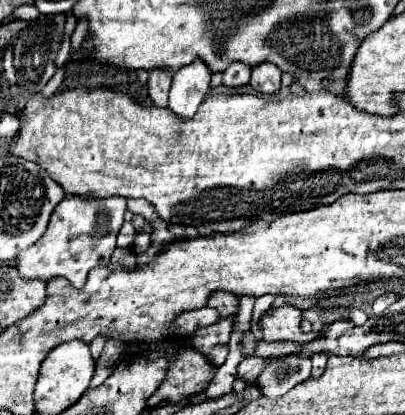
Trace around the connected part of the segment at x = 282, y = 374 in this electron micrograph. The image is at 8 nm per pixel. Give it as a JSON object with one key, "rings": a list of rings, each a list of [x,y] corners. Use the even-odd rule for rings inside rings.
{"rings":[[[288,356],[282,360],[270,362],[270,366],[262,372],[262,376],[256,380],[256,384],[262,384],[262,392],[268,398],[278,398],[292,390],[296,384],[310,378],[310,358],[300,356]]]}

